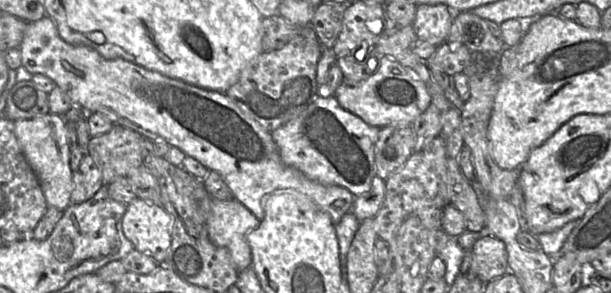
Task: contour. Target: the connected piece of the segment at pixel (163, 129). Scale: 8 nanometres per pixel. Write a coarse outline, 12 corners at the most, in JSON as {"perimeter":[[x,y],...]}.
{"perimeter":[[28,24],[22,66],[73,106],[218,172],[259,220],[304,194],[334,224],[355,196],[285,165],[225,93]]}

